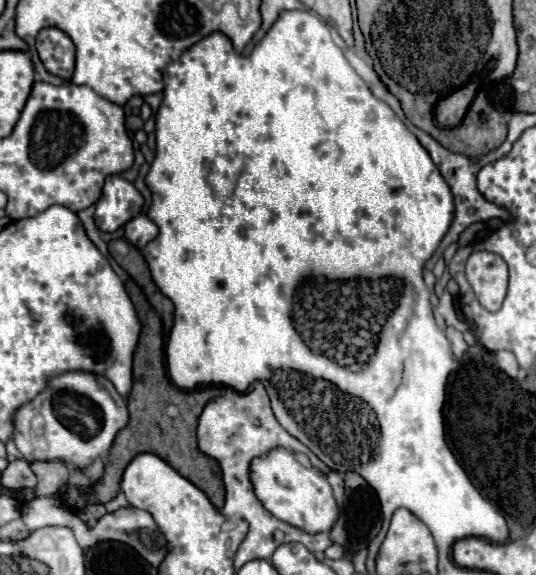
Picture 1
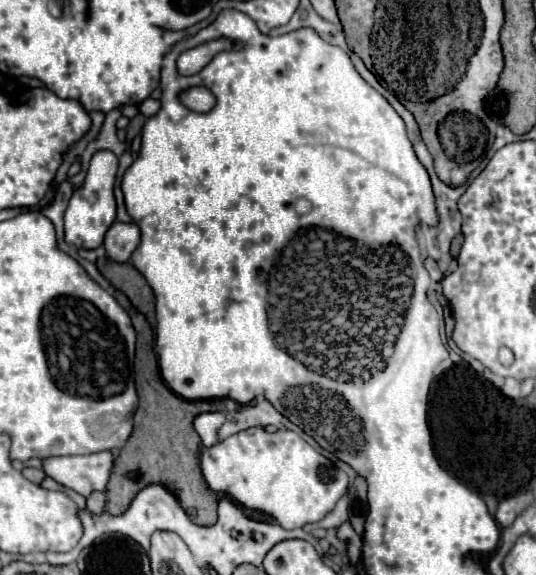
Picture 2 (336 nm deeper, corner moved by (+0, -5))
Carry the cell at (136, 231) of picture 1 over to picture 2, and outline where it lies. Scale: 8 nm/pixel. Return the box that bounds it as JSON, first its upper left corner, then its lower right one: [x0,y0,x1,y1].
[104,222,140,262]

